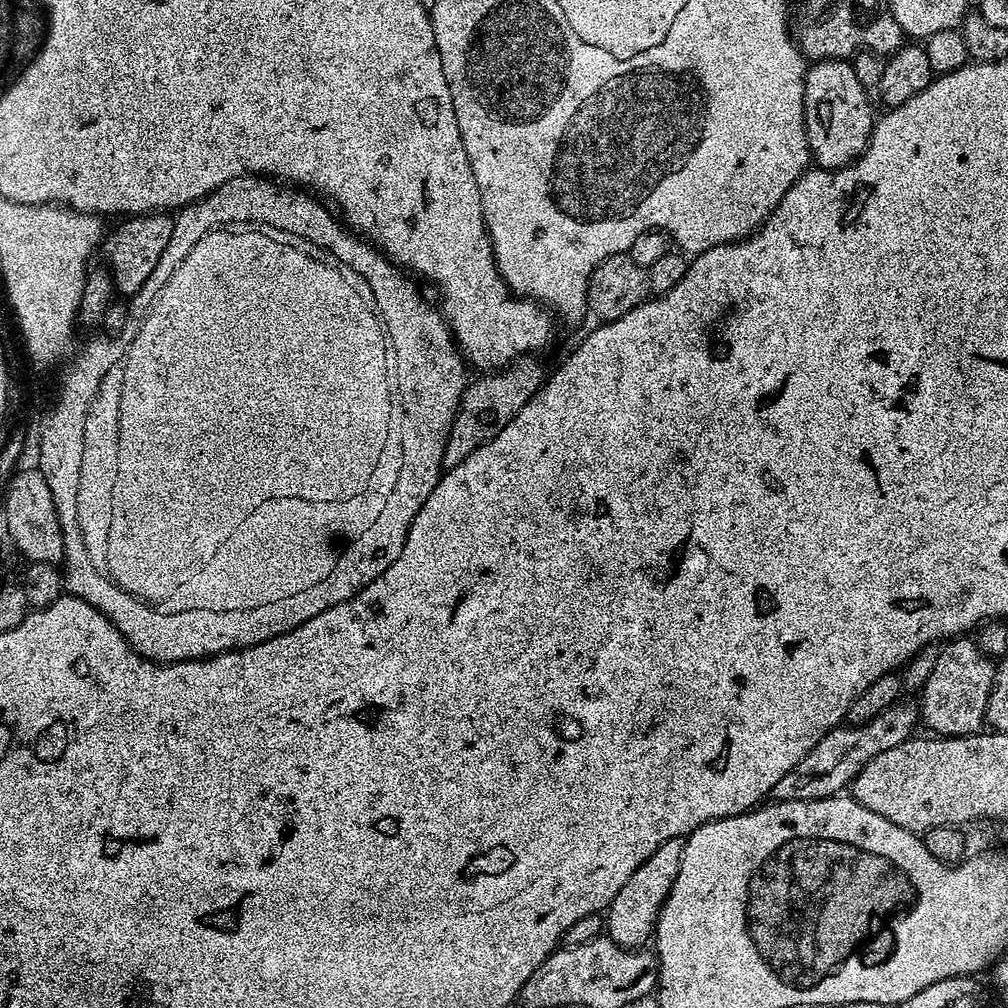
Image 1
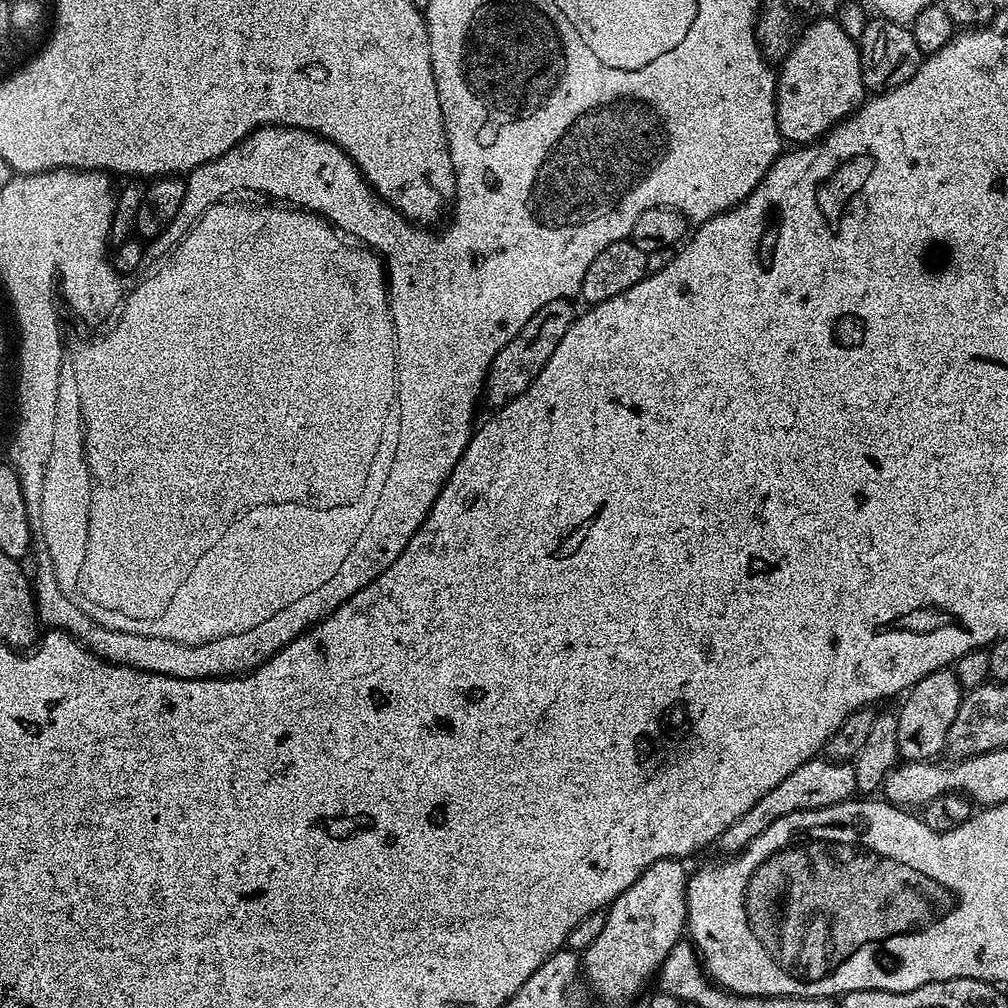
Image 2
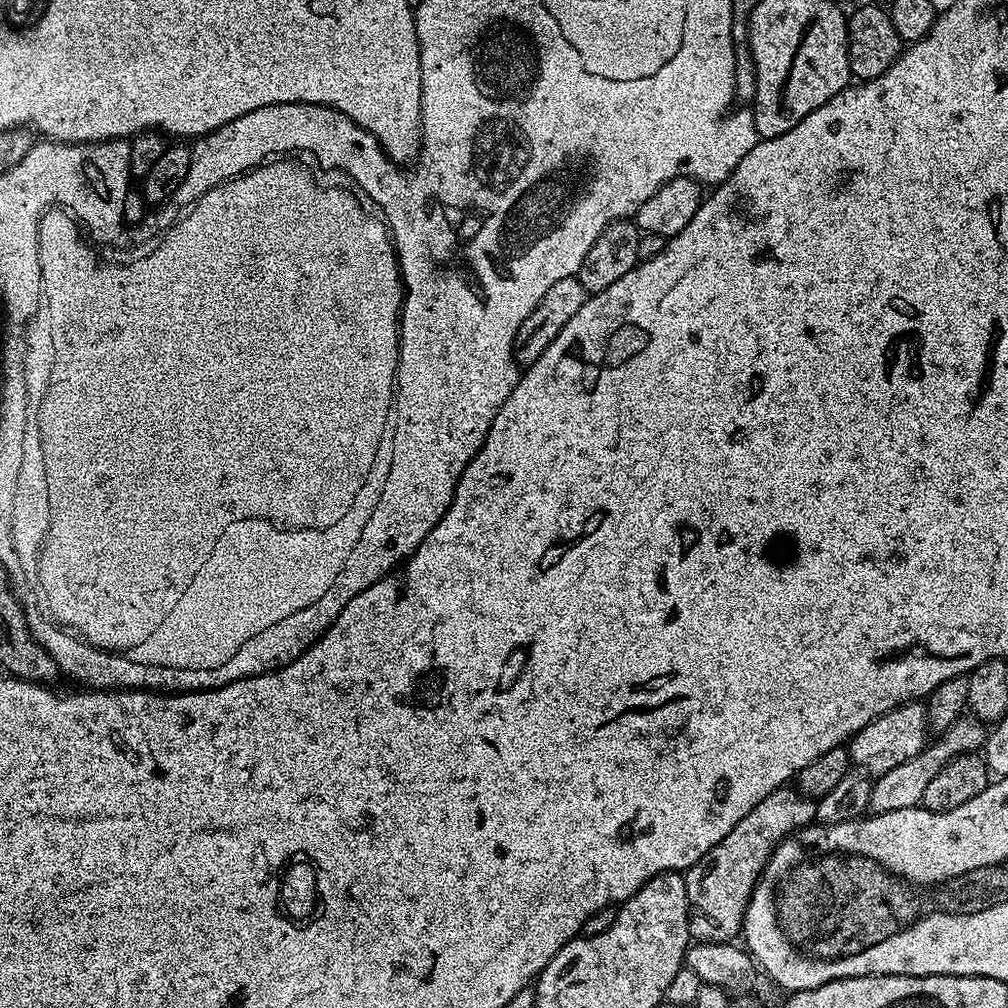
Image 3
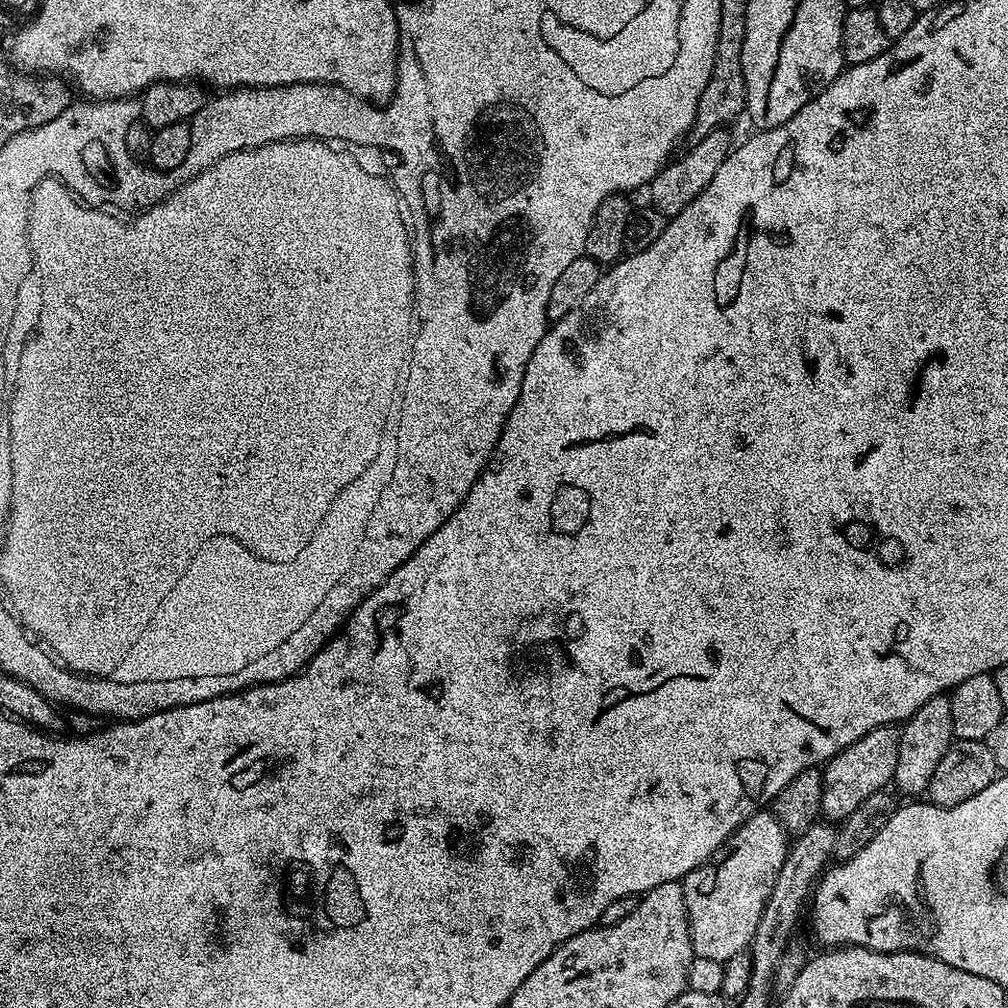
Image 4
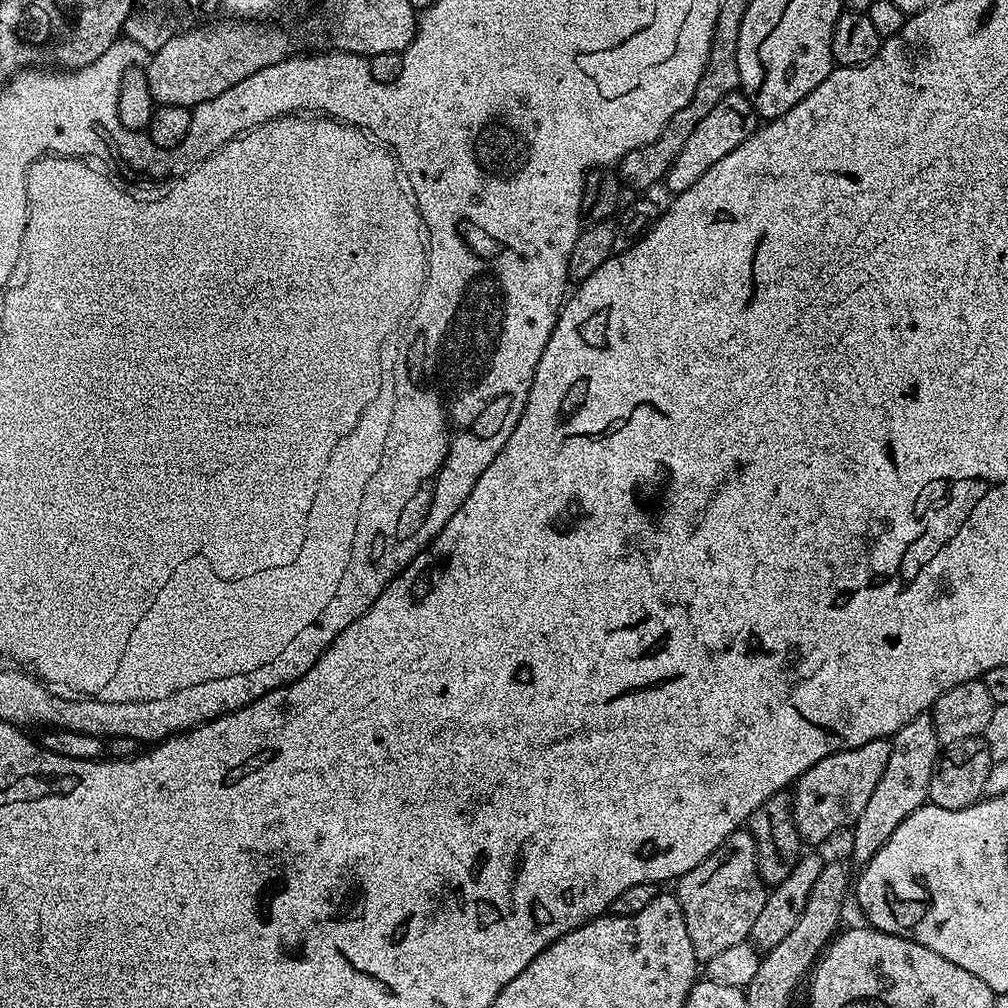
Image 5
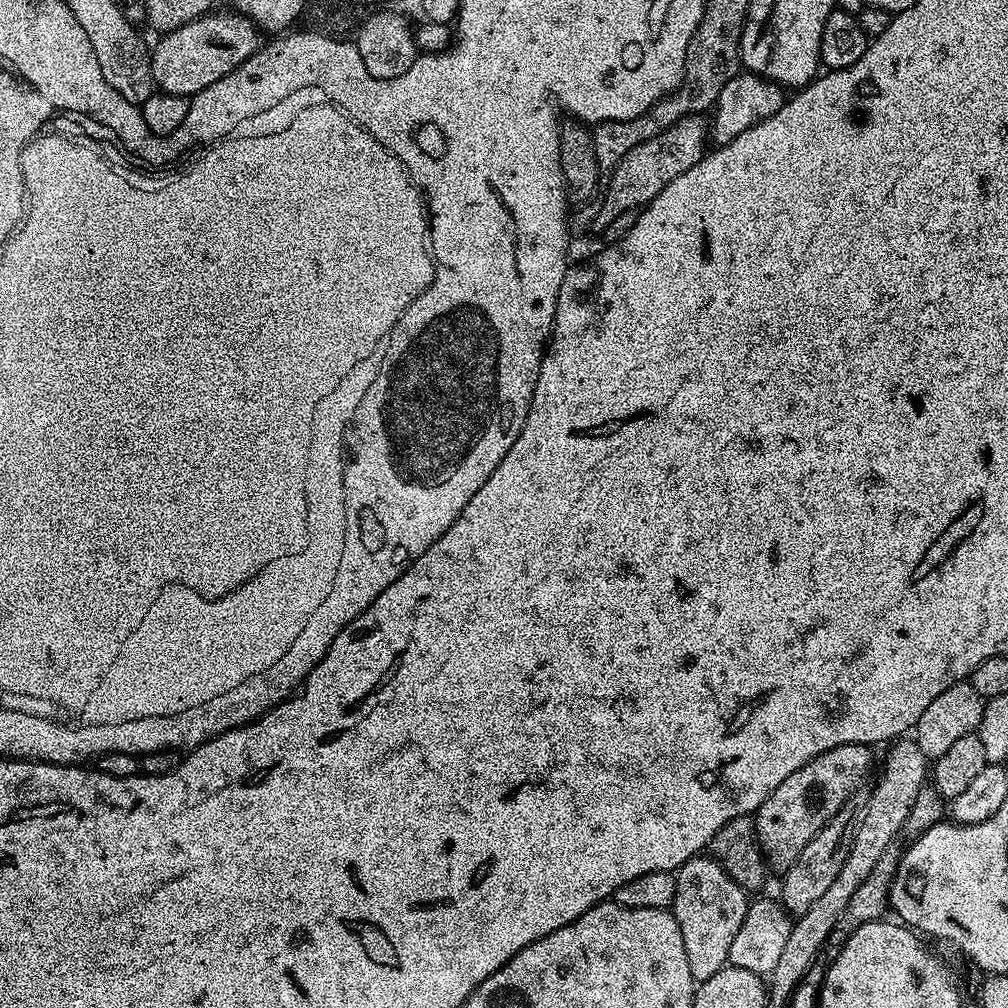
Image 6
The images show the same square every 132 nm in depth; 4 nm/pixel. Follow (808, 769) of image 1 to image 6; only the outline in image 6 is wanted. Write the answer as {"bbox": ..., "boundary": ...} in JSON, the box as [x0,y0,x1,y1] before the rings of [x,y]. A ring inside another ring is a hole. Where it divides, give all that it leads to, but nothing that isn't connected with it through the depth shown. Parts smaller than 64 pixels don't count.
{"bbox":[670,854,750,982],"boundary":[[[701,854],[686,861],[675,873],[676,897],[670,909],[682,930],[682,946],[686,946],[686,962],[690,962],[690,974],[699,982],[714,978],[718,970],[728,964],[730,945],[742,918],[746,918],[750,903],[749,893],[730,878],[730,874],[711,855]]]}

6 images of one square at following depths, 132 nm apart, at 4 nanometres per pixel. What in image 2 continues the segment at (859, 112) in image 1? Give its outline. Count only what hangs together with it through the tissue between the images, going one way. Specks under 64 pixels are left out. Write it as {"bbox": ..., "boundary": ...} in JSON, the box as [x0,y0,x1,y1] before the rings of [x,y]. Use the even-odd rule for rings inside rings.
{"bbox":[776,18,866,146],"boundary":[[[821,18],[813,20],[795,37],[788,57],[781,62],[776,72],[776,121],[781,137],[789,140],[789,145],[803,146],[825,136],[833,126],[851,116],[866,99],[866,89],[862,82],[862,66],[857,41],[842,30],[839,19]]]}

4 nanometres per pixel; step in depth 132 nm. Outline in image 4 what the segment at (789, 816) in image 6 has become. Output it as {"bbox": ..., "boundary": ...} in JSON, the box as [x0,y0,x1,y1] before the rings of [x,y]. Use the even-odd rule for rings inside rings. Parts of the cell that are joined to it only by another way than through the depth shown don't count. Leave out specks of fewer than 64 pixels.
{"bbox":[821,727,900,822],"boundary":[[[895,727],[875,728],[827,761],[823,769],[821,813],[832,822],[845,820],[850,814],[854,814],[854,810],[858,810],[858,806],[862,806],[862,802],[866,802],[866,798],[870,798],[870,794],[887,789],[896,775],[899,745],[900,733]]]}

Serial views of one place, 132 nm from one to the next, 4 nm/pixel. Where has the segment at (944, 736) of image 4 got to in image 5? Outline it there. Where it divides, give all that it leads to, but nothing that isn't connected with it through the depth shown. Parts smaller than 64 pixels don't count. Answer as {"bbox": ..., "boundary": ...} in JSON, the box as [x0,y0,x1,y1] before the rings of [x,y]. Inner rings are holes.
{"bbox":[852,715,942,862],"boundary":[[[931,715],[916,716],[902,730],[891,737],[892,753],[890,762],[882,774],[882,782],[874,788],[874,794],[870,796],[870,802],[866,804],[866,810],[862,812],[854,827],[852,835],[852,856],[859,862],[867,862],[872,859],[876,851],[898,830],[898,826],[914,810],[924,807],[928,800],[928,787],[932,771],[942,755],[942,745],[938,734],[932,725]]]}

